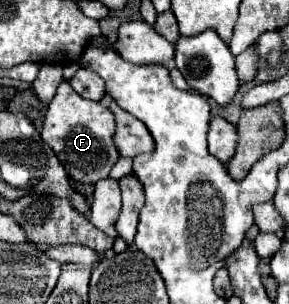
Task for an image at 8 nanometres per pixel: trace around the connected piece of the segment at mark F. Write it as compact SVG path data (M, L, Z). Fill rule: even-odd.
M63 82L57 88L55 98L47 106L47 114L43 120L41 138L53 148L61 164L65 166L71 180L95 184L109 176L113 164L119 158L119 152L111 140L115 132L115 118L101 102L87 100L79 96L69 82Z

